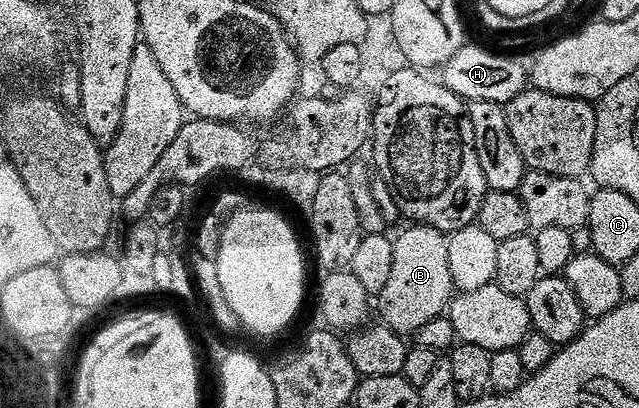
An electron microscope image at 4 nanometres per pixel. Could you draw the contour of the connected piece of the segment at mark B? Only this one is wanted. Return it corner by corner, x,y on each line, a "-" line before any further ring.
422,224
410,228
412,230
394,239
393,272
389,276
389,284
385,284
377,298
382,325
402,336
415,336
431,321
444,317
456,293
448,235

